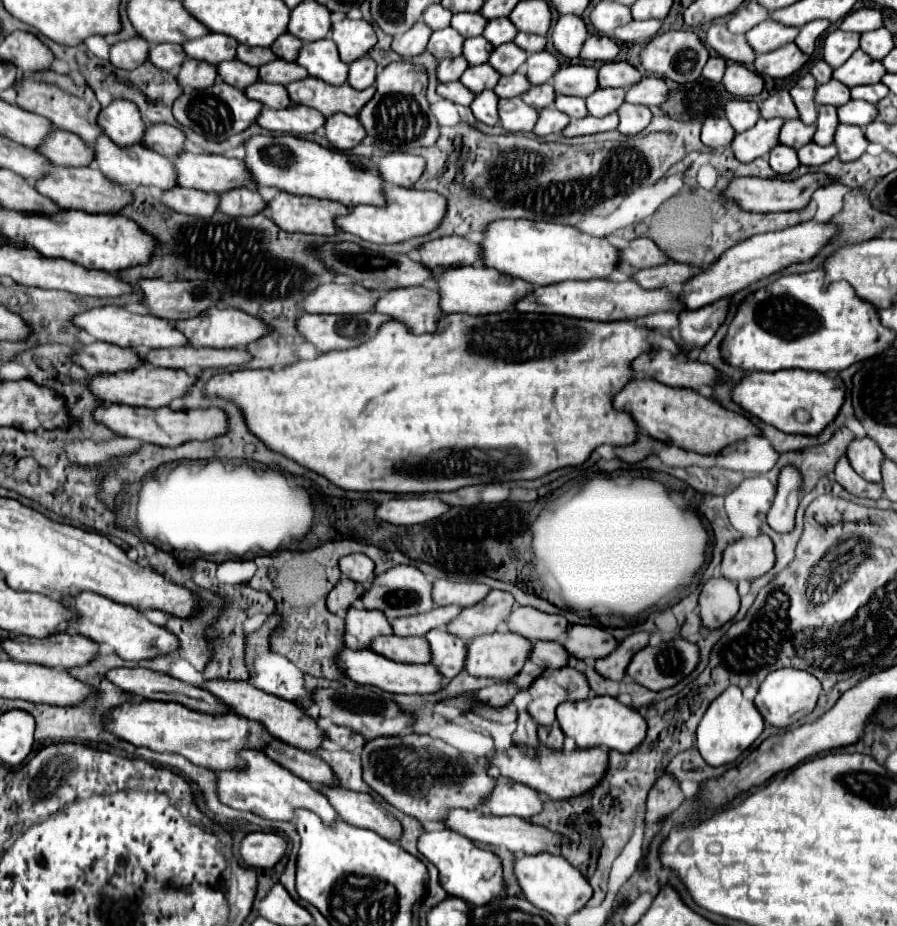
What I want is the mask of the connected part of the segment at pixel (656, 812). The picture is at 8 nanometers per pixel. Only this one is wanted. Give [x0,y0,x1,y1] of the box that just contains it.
[644,773,684,847]

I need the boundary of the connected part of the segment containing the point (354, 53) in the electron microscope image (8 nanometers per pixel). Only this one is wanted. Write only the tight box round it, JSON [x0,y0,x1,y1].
[330,17,376,65]

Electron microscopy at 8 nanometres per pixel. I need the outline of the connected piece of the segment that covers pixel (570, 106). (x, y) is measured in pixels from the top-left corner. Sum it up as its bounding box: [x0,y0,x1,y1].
[554,95,588,119]

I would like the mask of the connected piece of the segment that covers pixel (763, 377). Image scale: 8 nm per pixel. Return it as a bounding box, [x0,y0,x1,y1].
[732,369,844,435]

